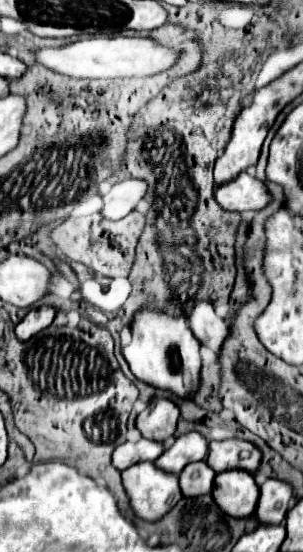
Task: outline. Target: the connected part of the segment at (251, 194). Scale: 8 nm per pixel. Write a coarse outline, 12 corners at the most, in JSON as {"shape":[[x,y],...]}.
{"shape":[[240,173],[214,189],[226,211],[258,211],[270,193],[256,177]]}

